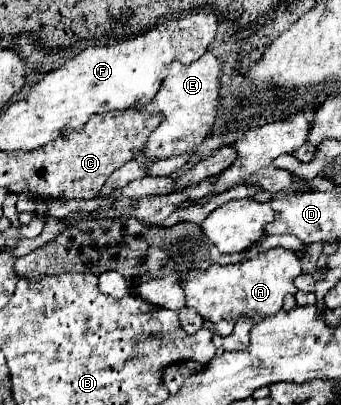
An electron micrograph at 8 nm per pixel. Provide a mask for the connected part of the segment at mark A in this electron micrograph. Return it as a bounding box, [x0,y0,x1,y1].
[184,248,302,322]

